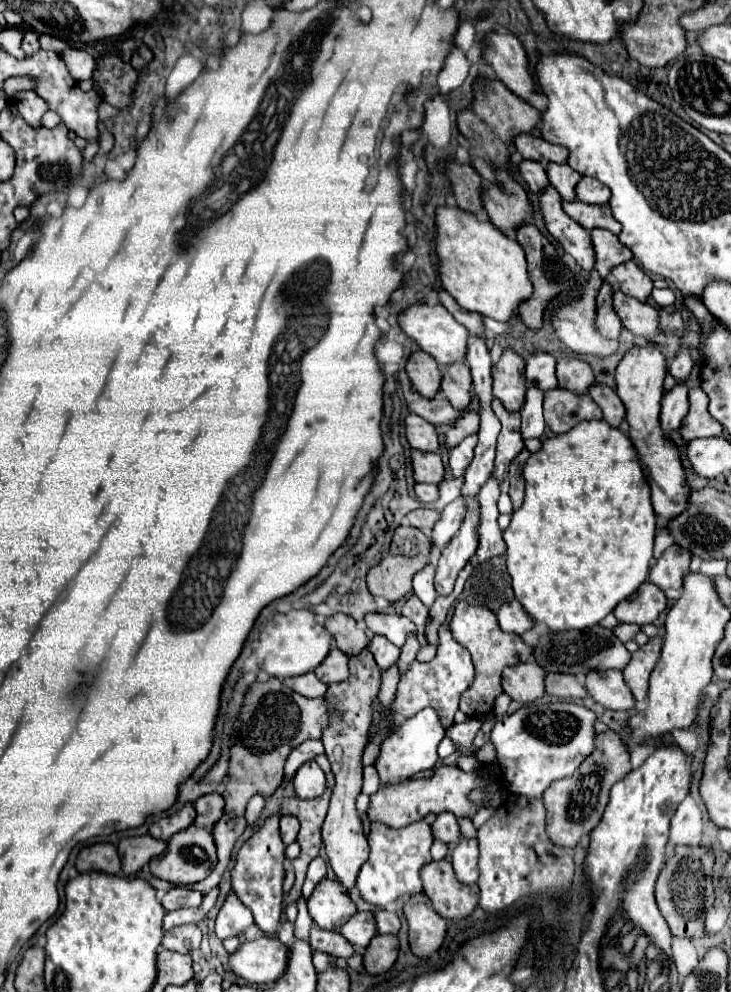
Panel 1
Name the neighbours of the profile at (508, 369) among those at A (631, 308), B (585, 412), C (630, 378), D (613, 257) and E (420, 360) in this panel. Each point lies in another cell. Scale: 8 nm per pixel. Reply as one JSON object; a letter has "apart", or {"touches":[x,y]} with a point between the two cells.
{"A":"apart","B":"apart","C":"apart","D":"apart","E":"apart"}

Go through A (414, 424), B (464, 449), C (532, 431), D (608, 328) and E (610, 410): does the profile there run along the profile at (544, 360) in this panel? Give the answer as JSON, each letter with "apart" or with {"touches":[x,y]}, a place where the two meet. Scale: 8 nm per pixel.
{"A":"apart","B":"apart","C":{"touches":[536,386]},"D":"apart","E":"apart"}

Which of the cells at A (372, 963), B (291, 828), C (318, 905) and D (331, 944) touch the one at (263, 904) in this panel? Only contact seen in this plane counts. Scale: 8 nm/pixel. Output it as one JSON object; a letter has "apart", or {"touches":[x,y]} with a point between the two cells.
{"A":"apart","B":{"touches":[279,832]},"C":"apart","D":"apart"}

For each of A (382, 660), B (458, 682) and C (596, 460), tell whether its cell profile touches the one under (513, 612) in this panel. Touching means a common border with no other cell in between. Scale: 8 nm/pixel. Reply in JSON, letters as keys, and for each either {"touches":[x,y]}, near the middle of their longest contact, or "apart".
{"A":"apart","B":"apart","C":{"touches":[524,610]}}

